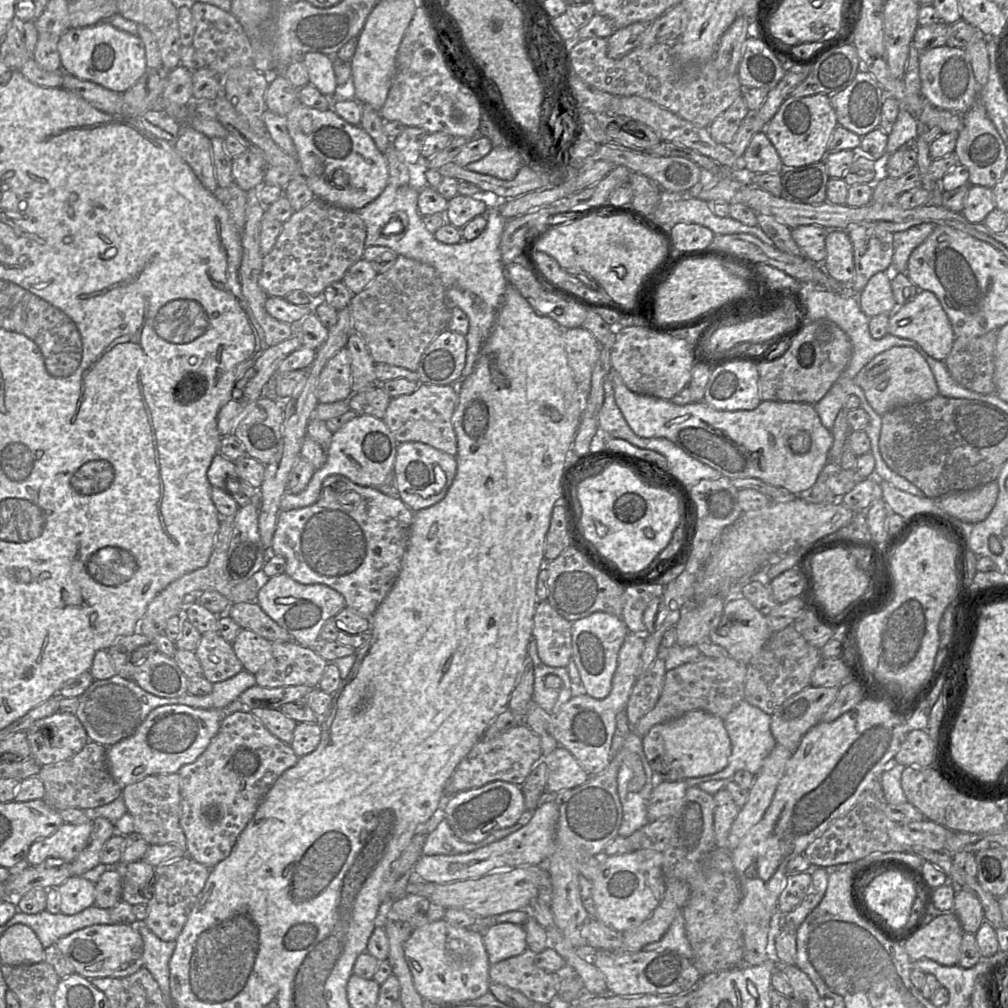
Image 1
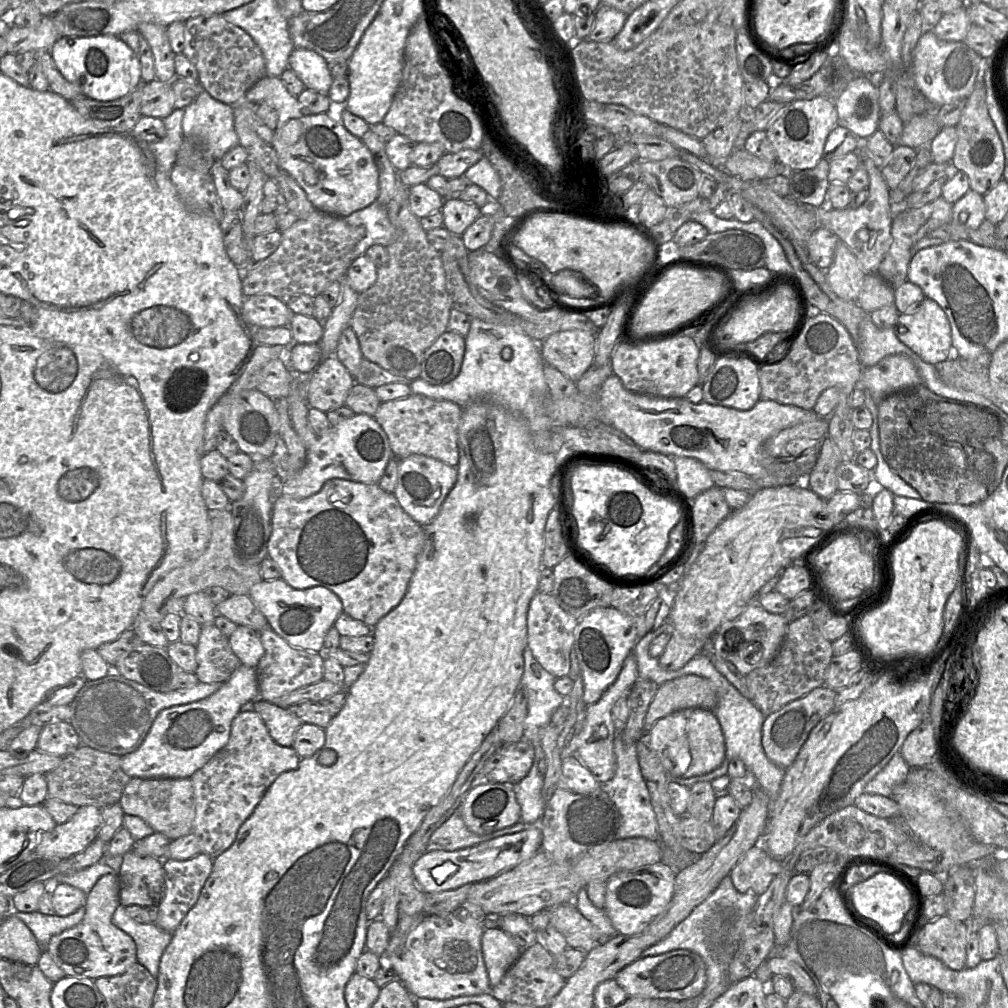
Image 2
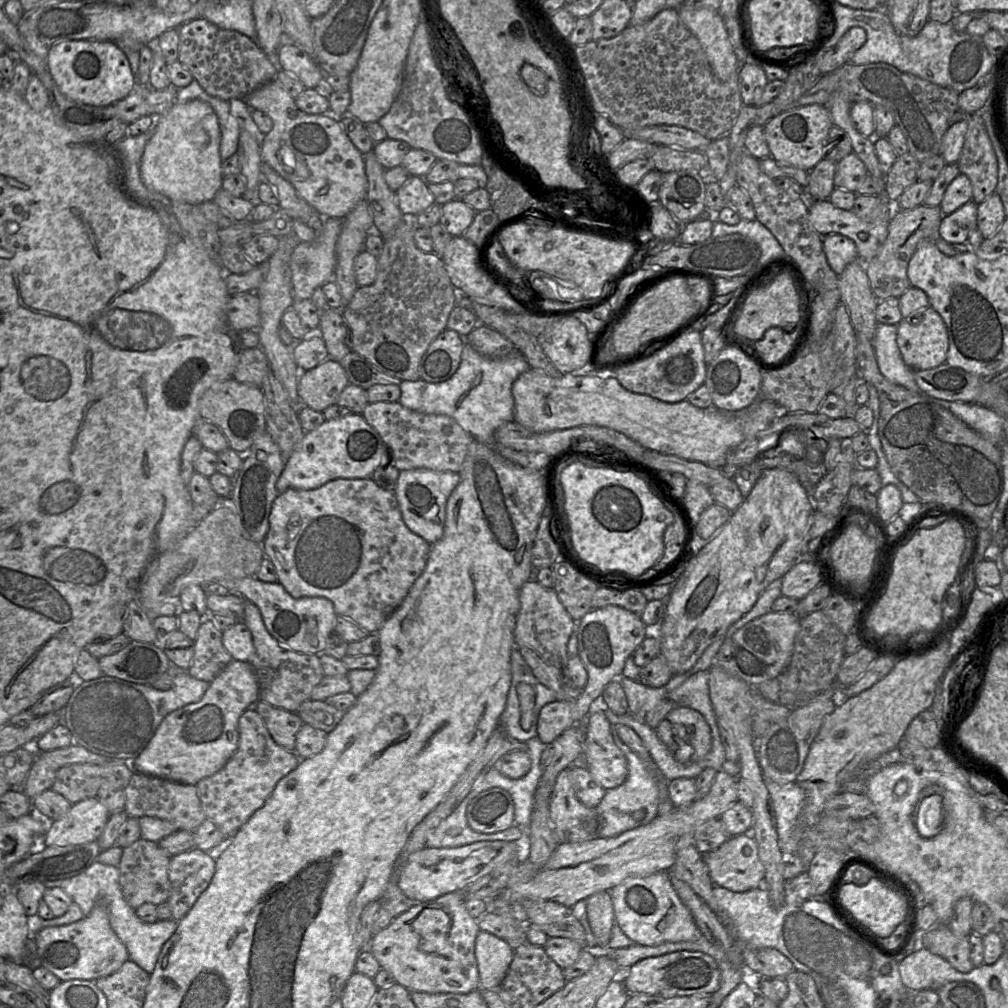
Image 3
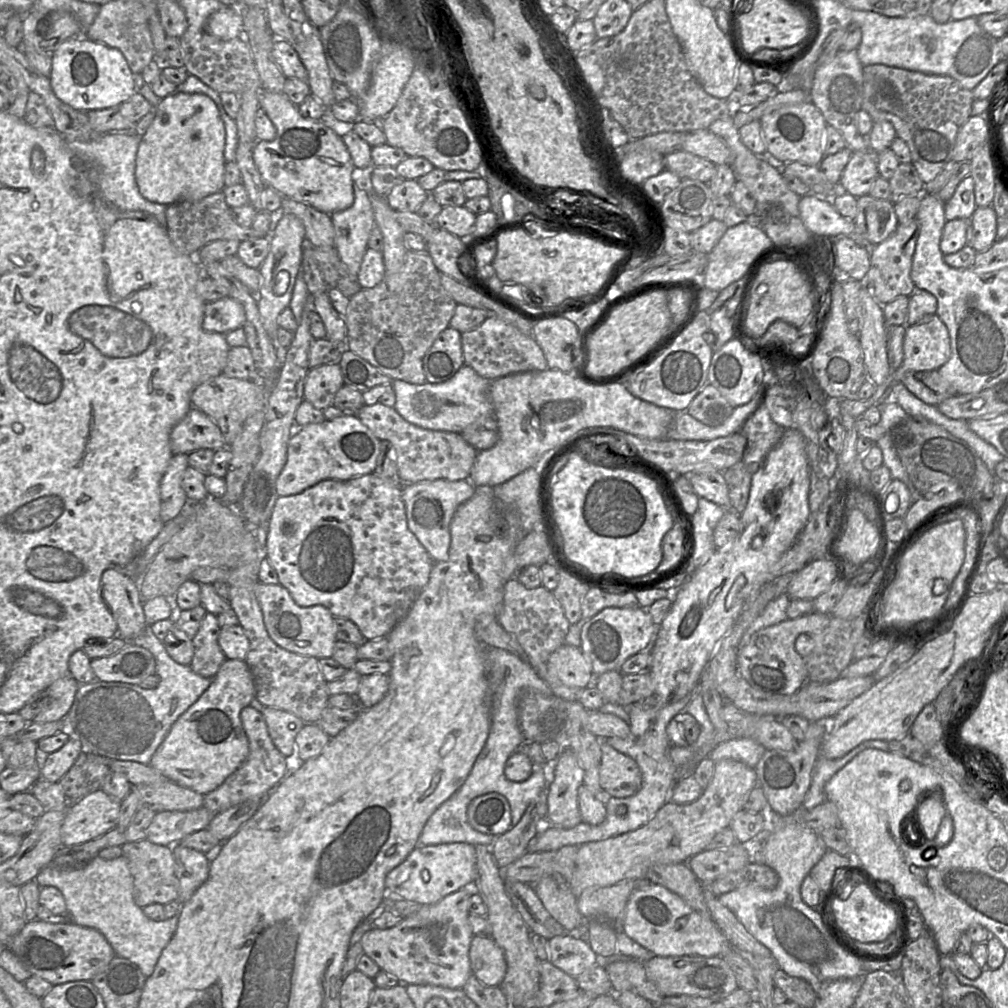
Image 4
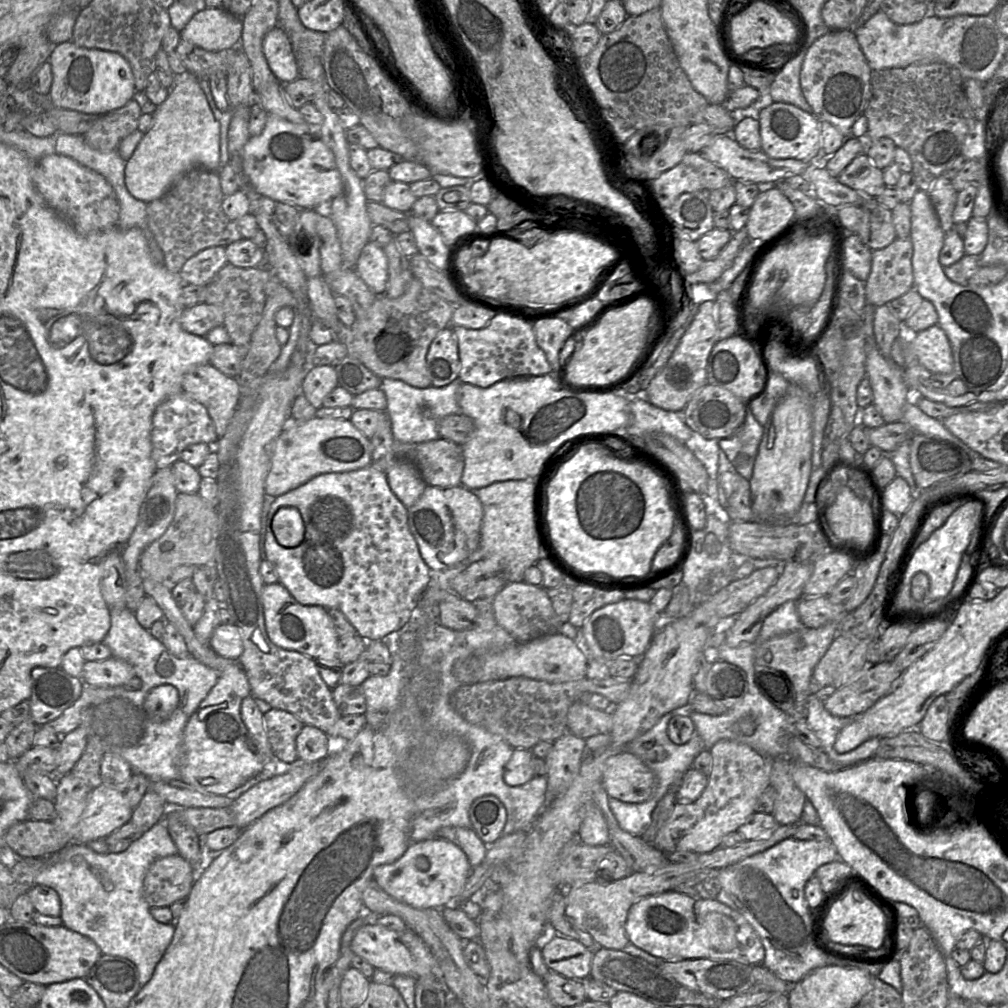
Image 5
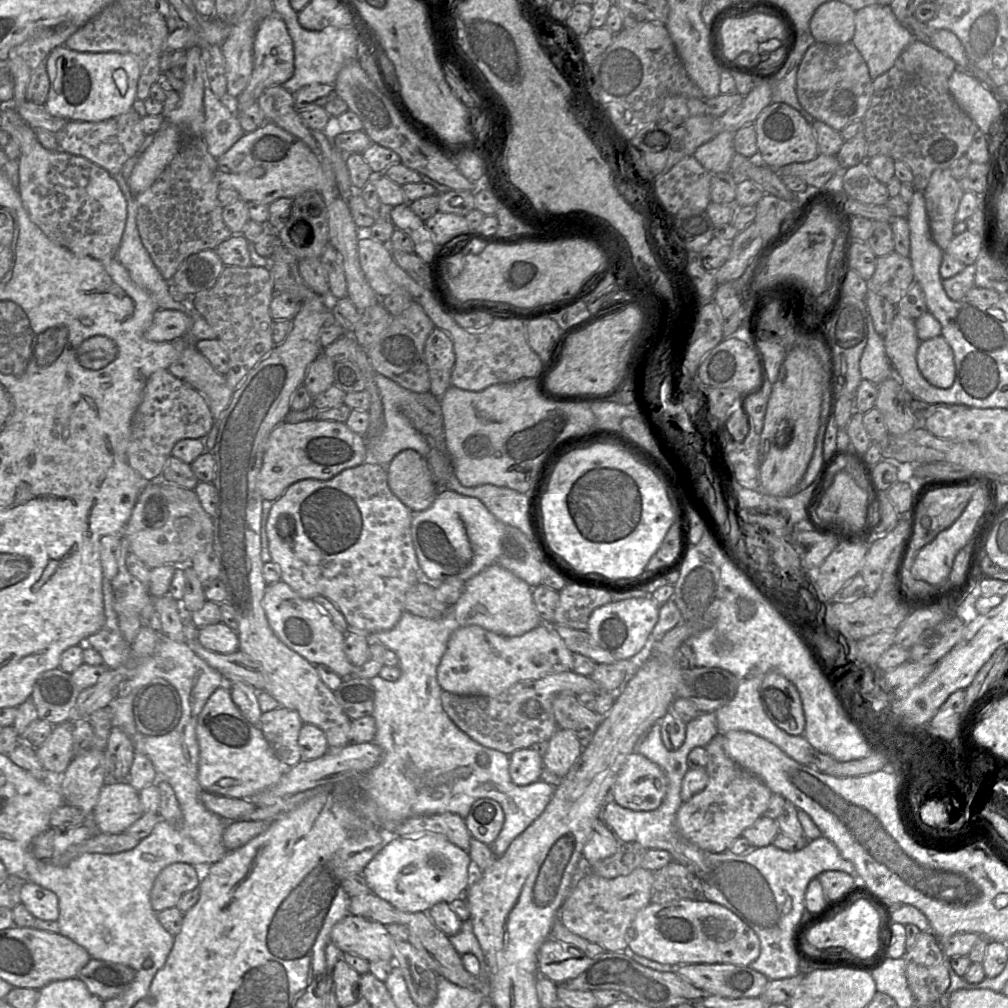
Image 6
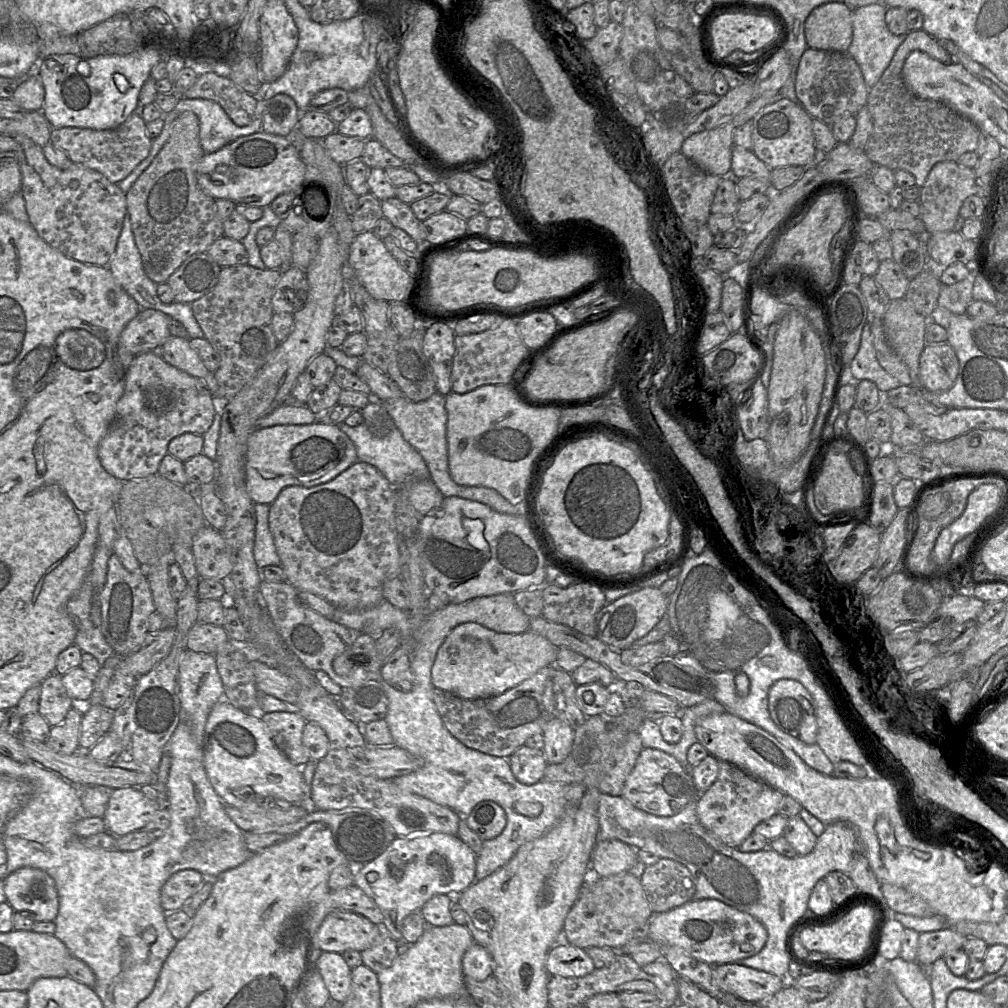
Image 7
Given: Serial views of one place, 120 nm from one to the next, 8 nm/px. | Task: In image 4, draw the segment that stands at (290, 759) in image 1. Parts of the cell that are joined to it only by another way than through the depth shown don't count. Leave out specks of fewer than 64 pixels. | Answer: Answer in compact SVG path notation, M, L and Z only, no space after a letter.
M249 705L241 710L240 718L249 742L249 755L217 789L204 795L203 806L216 815L248 800L264 800L286 776L286 757L272 742L261 712Z

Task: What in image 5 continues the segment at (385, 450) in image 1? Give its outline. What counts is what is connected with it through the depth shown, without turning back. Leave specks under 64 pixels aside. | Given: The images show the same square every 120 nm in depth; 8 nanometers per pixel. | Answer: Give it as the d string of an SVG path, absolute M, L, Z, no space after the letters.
M317 418L291 422L275 441L271 466L265 481L266 497L276 498L315 476L349 472L371 465L371 443L346 419Z

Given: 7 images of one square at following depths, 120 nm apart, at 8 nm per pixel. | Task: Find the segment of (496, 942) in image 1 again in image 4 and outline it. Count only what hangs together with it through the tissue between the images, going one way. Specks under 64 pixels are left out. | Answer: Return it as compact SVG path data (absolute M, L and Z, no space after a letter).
M474 935L469 948L472 974L486 986L499 987L507 964L504 952L490 936Z

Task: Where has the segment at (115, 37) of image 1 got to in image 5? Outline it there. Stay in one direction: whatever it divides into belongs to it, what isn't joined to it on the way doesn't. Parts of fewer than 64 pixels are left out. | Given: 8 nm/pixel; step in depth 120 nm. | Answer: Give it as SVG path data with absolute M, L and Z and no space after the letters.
M67 41L52 46L48 61L52 73L48 95L54 108L102 116L125 106L136 92L131 66L116 52L83 48Z

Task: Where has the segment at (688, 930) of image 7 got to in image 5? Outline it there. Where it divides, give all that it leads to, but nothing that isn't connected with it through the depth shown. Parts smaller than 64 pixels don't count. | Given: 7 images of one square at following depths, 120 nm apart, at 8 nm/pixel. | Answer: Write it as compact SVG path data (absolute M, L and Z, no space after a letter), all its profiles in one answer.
M675 891L644 897L629 909L625 931L629 942L666 961L706 958L734 960L743 965L761 965L765 949L761 940L737 911L714 900L693 899Z

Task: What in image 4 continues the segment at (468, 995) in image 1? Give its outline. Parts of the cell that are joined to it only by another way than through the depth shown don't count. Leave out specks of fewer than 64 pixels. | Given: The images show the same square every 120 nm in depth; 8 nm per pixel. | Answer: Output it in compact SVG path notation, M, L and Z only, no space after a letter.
M462 888L434 904L423 905L416 913L402 918L397 925L391 928L370 928L361 938L363 953L371 958L380 967L380 970L396 976L399 984L430 984L462 989L472 974L469 948L474 934L468 921L470 914L468 908L469 899L473 892L476 891L471 888Z

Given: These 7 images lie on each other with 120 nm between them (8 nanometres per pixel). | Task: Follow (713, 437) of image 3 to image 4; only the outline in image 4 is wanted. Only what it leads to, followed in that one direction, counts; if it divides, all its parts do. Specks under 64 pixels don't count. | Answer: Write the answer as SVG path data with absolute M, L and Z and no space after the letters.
M549 368L544 371L520 372L495 379L490 384L490 395L498 424L498 441L492 448L478 451L469 476L469 480L475 487L494 487L530 467L541 465L554 450L586 428L610 427L643 438L666 439L668 426L676 413L633 396L619 382L595 382L582 376L579 371L562 372Z

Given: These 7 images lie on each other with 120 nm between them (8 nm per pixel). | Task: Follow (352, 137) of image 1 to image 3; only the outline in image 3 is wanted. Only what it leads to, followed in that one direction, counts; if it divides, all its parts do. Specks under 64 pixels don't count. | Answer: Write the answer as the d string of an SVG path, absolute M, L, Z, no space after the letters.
M276 80L263 84L245 97L251 109L266 113L273 121L272 130L262 136L262 162L270 165L280 176L290 182L298 195L313 206L324 218L344 218L357 204L366 199L368 179L365 157L355 147L340 123L342 117L329 114L307 114L298 109L295 99Z

